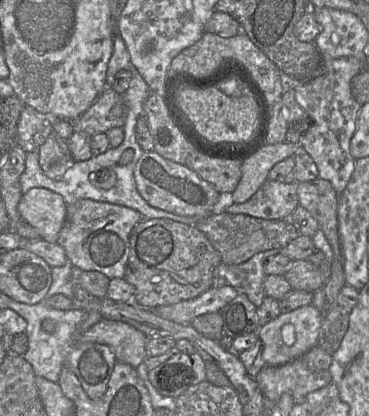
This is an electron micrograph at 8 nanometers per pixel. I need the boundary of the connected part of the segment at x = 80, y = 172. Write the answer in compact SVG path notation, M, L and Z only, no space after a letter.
M132 63L129 70L132 73L132 79L127 91L121 94L128 108L127 118L123 126L124 140L121 145L117 148L110 147L106 152L92 156L88 160L76 161L61 180L50 179L44 174L39 164L38 152L27 153L25 170L20 177L21 191L24 194L31 188L42 187L60 194L67 205L75 203L80 199L91 199L134 209L141 213L144 219L165 218L196 226L198 222L207 216L181 216L152 207L137 190L134 169L144 151L136 140L136 124L138 117L143 113L143 105L150 94L150 88Z

